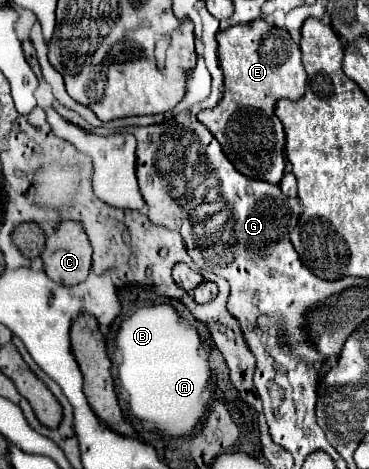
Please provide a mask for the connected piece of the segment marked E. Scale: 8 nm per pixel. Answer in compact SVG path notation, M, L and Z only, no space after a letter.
M262 18L230 26L216 36L220 68L224 72L224 98L210 110L202 110L196 118L202 122L212 136L220 142L222 152L234 164L234 168L254 180L264 180L270 184L278 184L284 174L284 126L274 114L274 104L282 98L300 100L306 90L306 70L302 64L302 54L298 44L290 38L288 30L278 28Z

